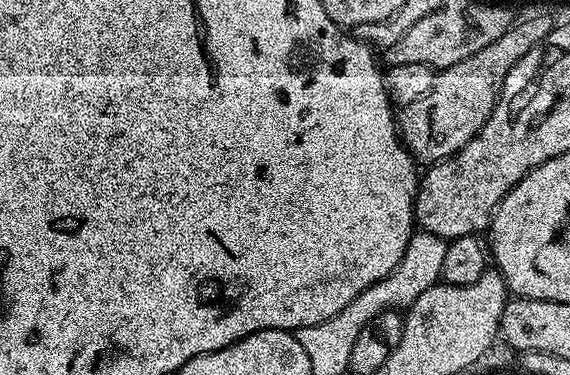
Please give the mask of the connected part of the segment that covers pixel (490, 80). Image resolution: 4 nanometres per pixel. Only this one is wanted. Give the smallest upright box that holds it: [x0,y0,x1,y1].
[398,16,554,166]

